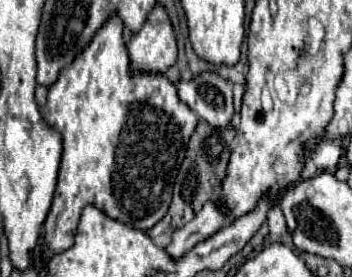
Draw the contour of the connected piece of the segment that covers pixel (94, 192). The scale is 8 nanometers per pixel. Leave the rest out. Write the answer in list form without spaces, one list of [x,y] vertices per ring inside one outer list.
[[[109,16],[83,52],[79,52],[75,60],[61,70],[59,78],[49,86],[43,116],[45,122],[55,126],[63,136],[59,182],[53,206],[43,224],[45,242],[51,254],[63,252],[73,244],[81,210],[87,204],[95,204],[107,216],[139,230],[153,228],[165,216],[171,204],[177,168],[183,160],[189,136],[197,126],[197,114],[179,102],[173,82],[163,74],[133,70],[123,40],[123,20],[119,16]]]

